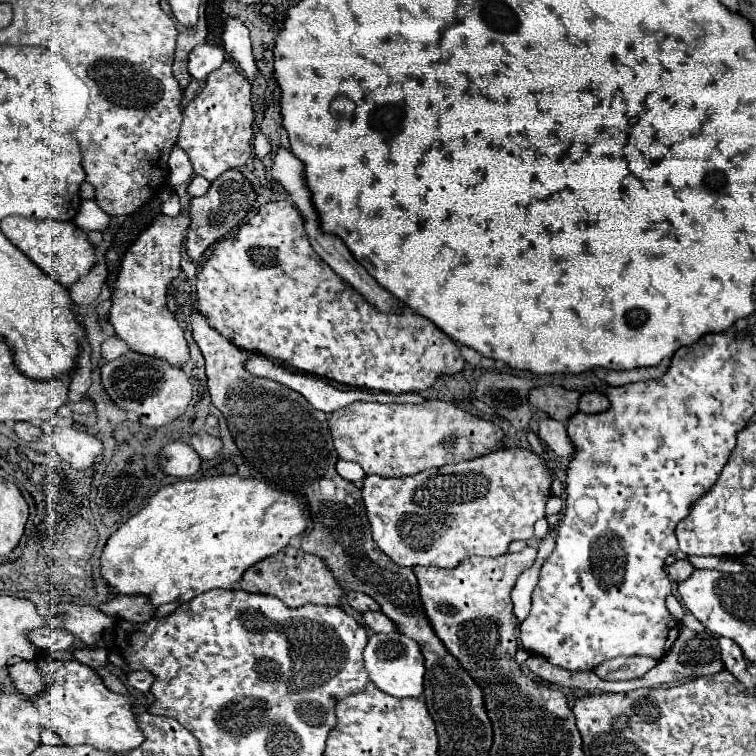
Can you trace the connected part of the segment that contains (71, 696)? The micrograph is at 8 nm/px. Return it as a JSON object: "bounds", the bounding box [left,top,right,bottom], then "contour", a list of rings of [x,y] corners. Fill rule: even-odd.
{"bounds":[36,659,144,753],"contour":[[[38,659],[40,669],[44,669],[44,673],[48,675],[48,685],[46,691],[42,693],[42,701],[44,703],[36,703],[36,709],[46,717],[46,725],[52,725],[52,731],[64,741],[64,745],[90,745],[98,751],[106,751],[106,753],[126,753],[132,751],[136,747],[140,747],[144,743],[144,733],[138,727],[138,715],[134,711],[134,703],[136,697],[130,695],[120,695],[110,691],[100,675],[90,669],[84,663],[78,661],[54,661],[54,659]]]}

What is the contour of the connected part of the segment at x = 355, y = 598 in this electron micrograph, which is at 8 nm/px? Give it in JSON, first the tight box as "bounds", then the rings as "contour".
{"bounds":[346,591,380,613],"contour":[[[348,591],[348,595],[346,595],[346,601],[348,601],[348,605],[350,605],[354,611],[358,611],[358,613],[380,611],[380,605],[378,605],[378,603],[376,603],[372,597],[368,597],[368,595],[364,595],[364,593]]]}

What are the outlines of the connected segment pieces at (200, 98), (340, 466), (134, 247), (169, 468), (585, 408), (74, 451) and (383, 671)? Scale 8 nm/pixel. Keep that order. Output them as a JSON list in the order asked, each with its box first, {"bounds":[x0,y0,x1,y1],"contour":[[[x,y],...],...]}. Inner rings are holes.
[{"bounds":[178,57,252,181],"contour":[[[226,57],[226,61],[206,77],[204,87],[182,111],[178,145],[188,153],[194,173],[214,181],[226,169],[244,167],[252,155],[252,121],[250,83],[240,67]]]},{"bounds":[336,461,366,483],"contour":[[[338,461],[336,463],[336,471],[338,471],[338,475],[342,479],[354,481],[354,483],[358,483],[358,481],[362,481],[366,477],[364,469],[358,463],[352,463],[352,461]]]},{"bounds":[110,211,190,365],"contour":[[[188,211],[176,217],[160,213],[132,241],[120,263],[120,273],[116,279],[116,289],[112,293],[112,307],[110,307],[112,327],[128,343],[132,351],[162,357],[164,361],[170,361],[170,365],[184,365],[190,359],[184,331],[166,305],[168,285],[182,271],[180,269],[182,241],[186,237],[188,225],[190,225]]]},{"bounds":[160,441,202,479],"contour":[[[180,441],[166,445],[160,453],[160,465],[164,473],[172,477],[180,477],[180,479],[192,477],[200,469],[200,463],[202,463],[200,455],[190,445]]]},{"bounds":[578,391,610,413],"contour":[[[590,391],[590,393],[584,393],[580,397],[580,405],[578,405],[580,413],[600,413],[600,411],[606,411],[610,407],[610,399],[604,395],[604,393],[598,393],[598,391]]]},{"bounds":[50,427,104,471],"contour":[[[56,427],[50,441],[58,455],[78,471],[92,467],[104,453],[104,445],[96,435],[72,427]]]},{"bounds":[364,631,424,697],"contour":[[[398,631],[376,633],[368,639],[364,649],[364,667],[370,675],[370,681],[392,697],[418,697],[424,691],[424,657],[418,649],[418,643],[400,635]]]}]

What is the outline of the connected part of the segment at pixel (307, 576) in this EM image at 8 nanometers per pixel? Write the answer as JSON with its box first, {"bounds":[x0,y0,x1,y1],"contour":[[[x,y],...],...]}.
{"bounds":[240,545,344,609],"contour":[[[290,545],[286,549],[282,549],[282,551],[278,551],[274,557],[266,557],[266,559],[258,561],[258,565],[252,565],[244,573],[244,577],[240,581],[240,589],[248,591],[248,593],[274,595],[292,609],[302,607],[306,603],[340,607],[342,605],[340,599],[344,595],[342,587],[338,585],[332,571],[322,561],[322,557],[312,555],[312,553],[304,553],[302,549],[294,549]]]}

